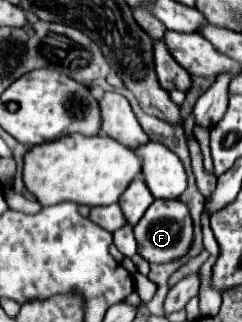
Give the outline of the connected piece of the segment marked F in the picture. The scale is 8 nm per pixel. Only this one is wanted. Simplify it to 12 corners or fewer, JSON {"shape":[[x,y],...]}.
{"shape":[[154,200],[134,226],[138,254],[188,252],[192,220],[180,200]]}

